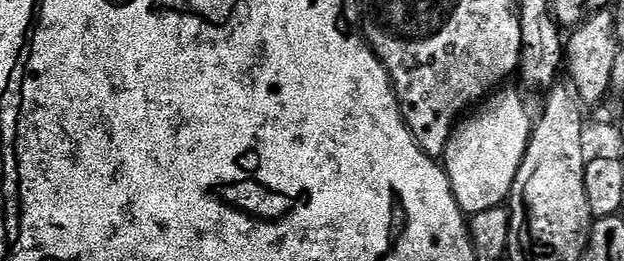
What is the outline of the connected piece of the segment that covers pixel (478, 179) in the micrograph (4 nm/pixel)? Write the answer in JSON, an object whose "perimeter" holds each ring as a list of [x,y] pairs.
{"perimeter":[[[511,86],[495,91],[455,127],[444,157],[452,194],[467,217],[505,205],[516,182],[516,170],[526,153],[532,131],[532,112],[526,100]]]}

